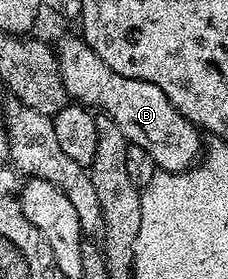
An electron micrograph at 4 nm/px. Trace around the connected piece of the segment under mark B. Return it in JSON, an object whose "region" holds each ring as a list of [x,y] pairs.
{"region":[[[79,37],[63,39],[59,47],[57,43],[57,56],[68,96],[88,109],[113,117],[128,144],[145,149],[145,153],[153,157],[158,170],[190,171],[196,166],[201,155],[200,128],[190,123],[171,104],[169,97],[157,89],[157,85],[137,77],[121,77],[121,73],[113,73],[113,69],[109,69],[109,65],[105,65],[105,61],[101,61],[91,46]]]}

